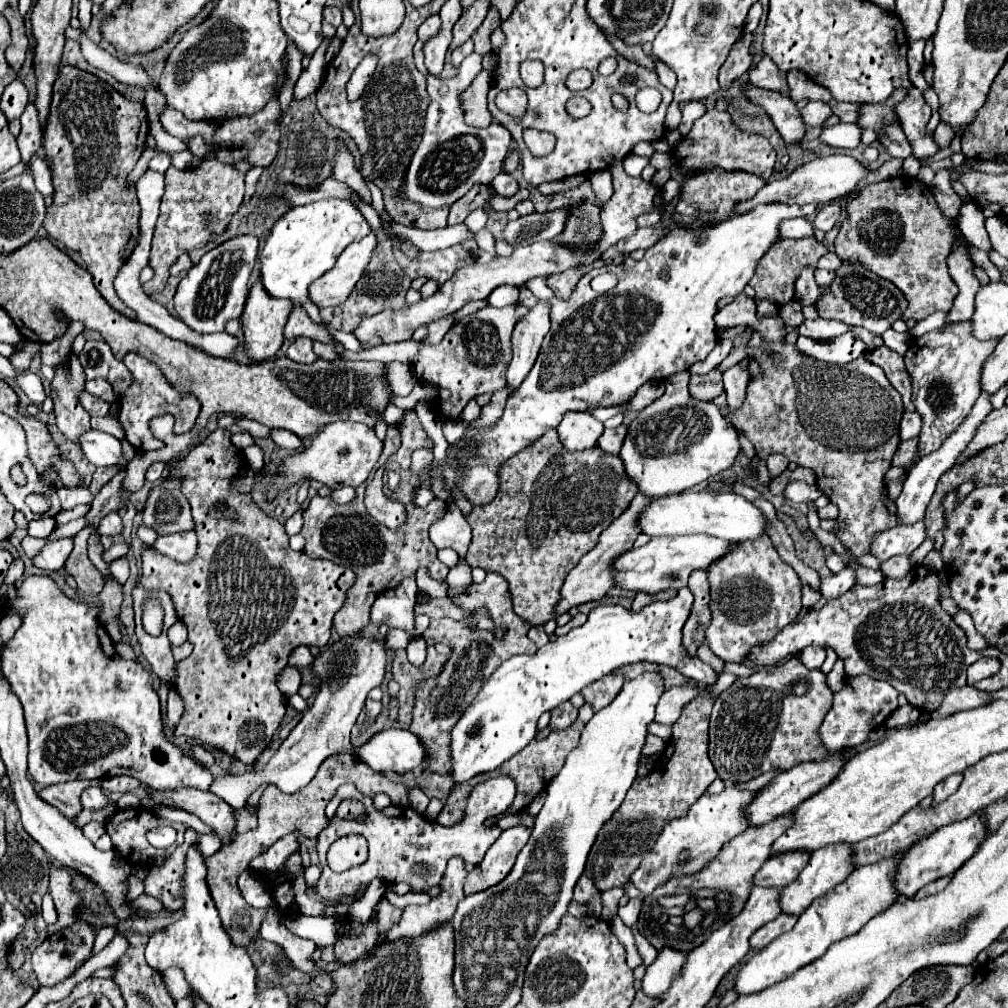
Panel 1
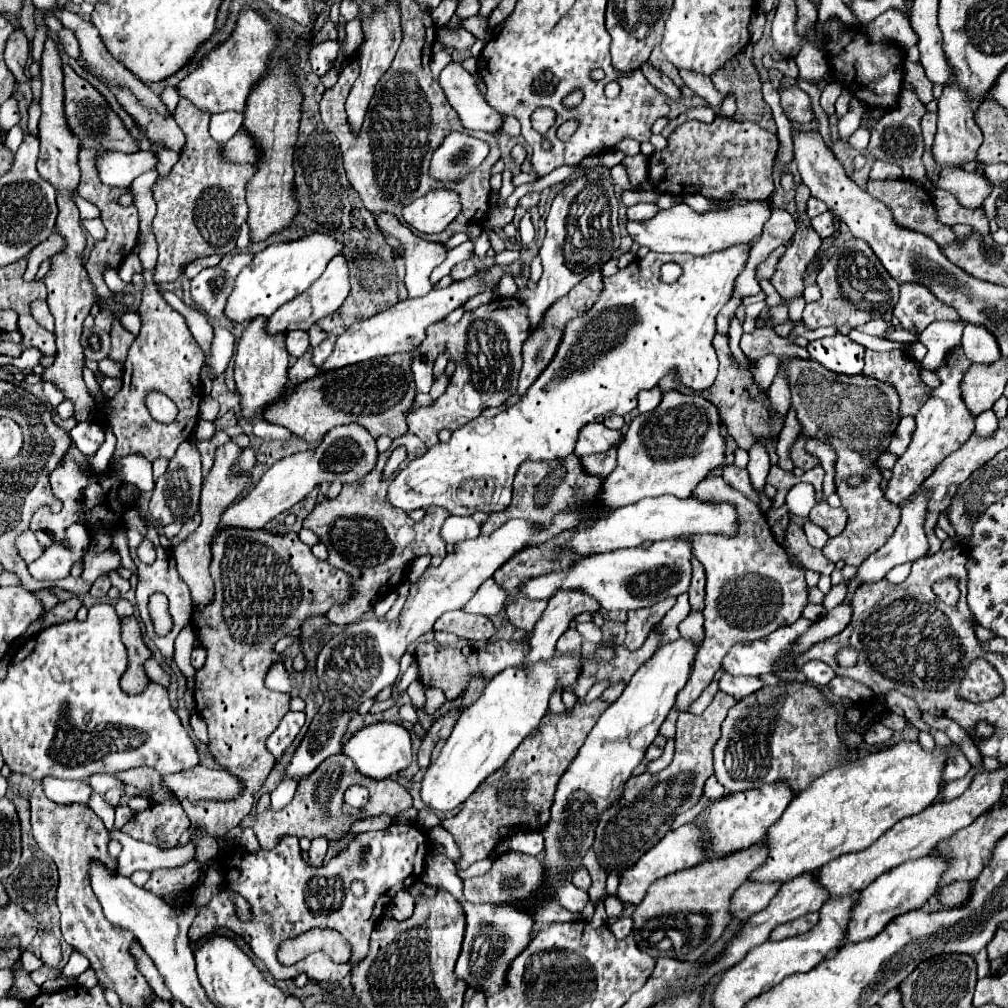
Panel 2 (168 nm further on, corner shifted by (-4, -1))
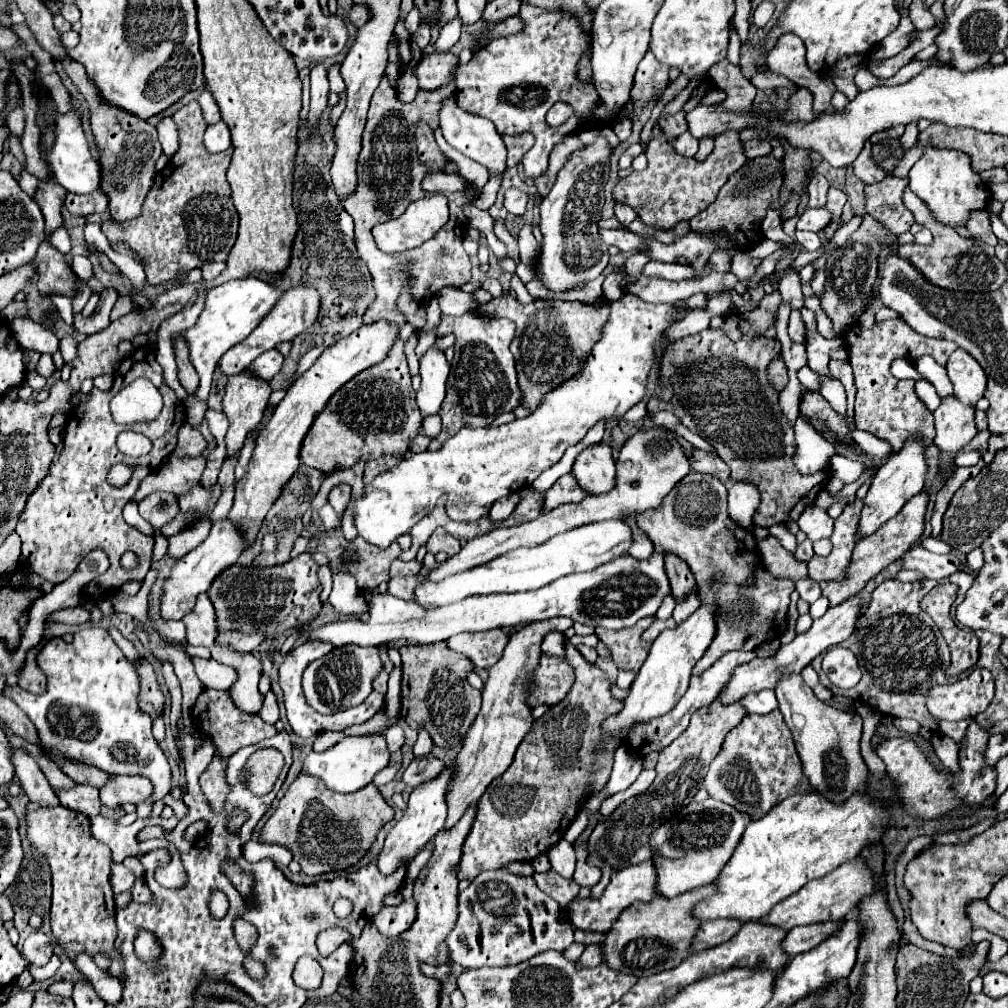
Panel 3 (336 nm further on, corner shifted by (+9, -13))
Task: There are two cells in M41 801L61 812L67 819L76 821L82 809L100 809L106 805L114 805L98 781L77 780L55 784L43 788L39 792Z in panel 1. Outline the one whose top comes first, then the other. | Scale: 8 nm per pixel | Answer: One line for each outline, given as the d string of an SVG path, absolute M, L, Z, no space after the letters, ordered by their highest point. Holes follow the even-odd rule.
M77 780L55 784L43 788L39 792L41 801L47 802L50 806L61 812L67 819L76 821L83 807L80 796L85 787L98 785L98 781Z
M92 785L85 787L80 796L80 801L84 809L100 809L106 805L114 805L100 785Z

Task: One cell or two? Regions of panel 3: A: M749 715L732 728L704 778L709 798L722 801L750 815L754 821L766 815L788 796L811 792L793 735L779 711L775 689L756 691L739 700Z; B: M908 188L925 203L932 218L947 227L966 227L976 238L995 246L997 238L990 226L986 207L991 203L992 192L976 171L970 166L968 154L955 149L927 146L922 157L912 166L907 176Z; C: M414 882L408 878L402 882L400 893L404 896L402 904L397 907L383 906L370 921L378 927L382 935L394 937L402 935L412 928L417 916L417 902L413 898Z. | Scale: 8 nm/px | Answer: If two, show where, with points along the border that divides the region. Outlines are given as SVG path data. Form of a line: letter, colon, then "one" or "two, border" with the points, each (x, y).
A: two, border (778, 710), (775, 709), (766, 714), (749, 714)
B: two, border (985, 210), (975, 210), (967, 219), (966, 226)
C: one

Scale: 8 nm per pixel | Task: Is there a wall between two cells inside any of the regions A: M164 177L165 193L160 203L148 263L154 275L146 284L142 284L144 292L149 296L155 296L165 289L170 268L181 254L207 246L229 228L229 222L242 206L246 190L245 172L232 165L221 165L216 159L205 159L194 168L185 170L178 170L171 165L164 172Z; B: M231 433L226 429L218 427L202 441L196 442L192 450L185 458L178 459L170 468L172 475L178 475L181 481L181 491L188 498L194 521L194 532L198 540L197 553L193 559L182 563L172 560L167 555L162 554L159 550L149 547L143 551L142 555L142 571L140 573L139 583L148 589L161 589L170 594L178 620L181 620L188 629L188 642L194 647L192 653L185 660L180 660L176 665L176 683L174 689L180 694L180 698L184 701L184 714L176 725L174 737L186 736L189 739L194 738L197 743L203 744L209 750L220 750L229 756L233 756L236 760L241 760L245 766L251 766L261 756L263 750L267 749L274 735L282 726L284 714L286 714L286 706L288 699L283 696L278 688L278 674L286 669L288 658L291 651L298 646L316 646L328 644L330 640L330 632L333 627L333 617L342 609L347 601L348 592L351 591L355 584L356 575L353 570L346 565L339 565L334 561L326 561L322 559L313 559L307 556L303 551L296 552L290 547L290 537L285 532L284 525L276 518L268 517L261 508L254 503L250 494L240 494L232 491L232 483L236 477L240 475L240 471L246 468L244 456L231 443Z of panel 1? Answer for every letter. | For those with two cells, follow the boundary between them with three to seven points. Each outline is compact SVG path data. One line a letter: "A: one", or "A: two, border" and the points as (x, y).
A: one
B: one

